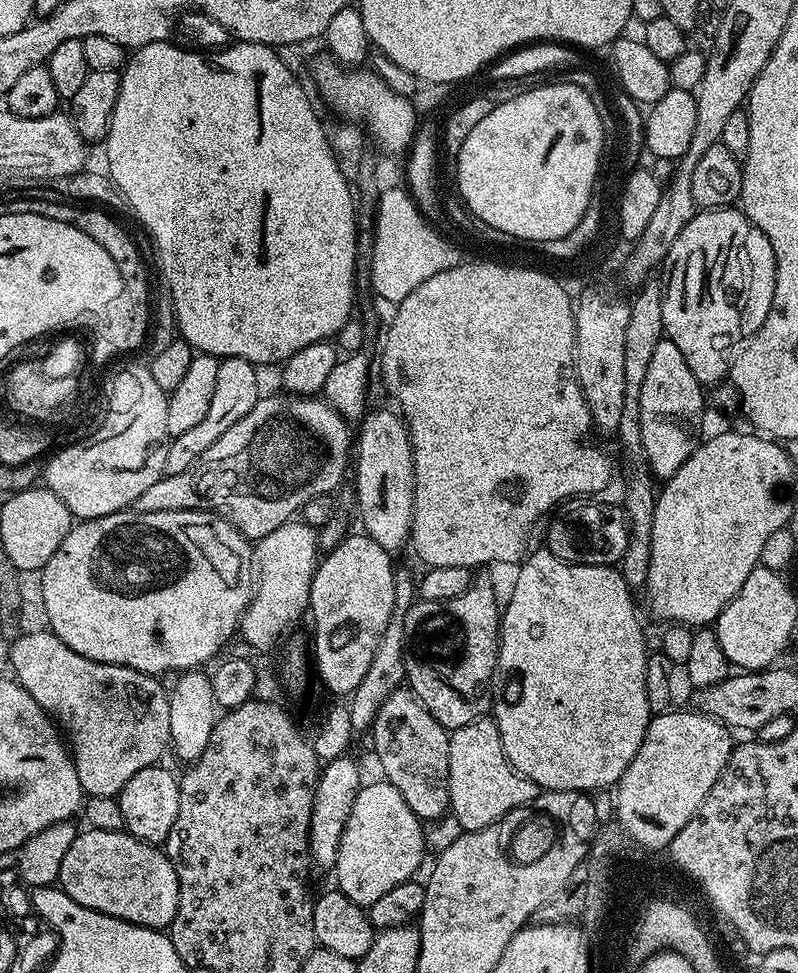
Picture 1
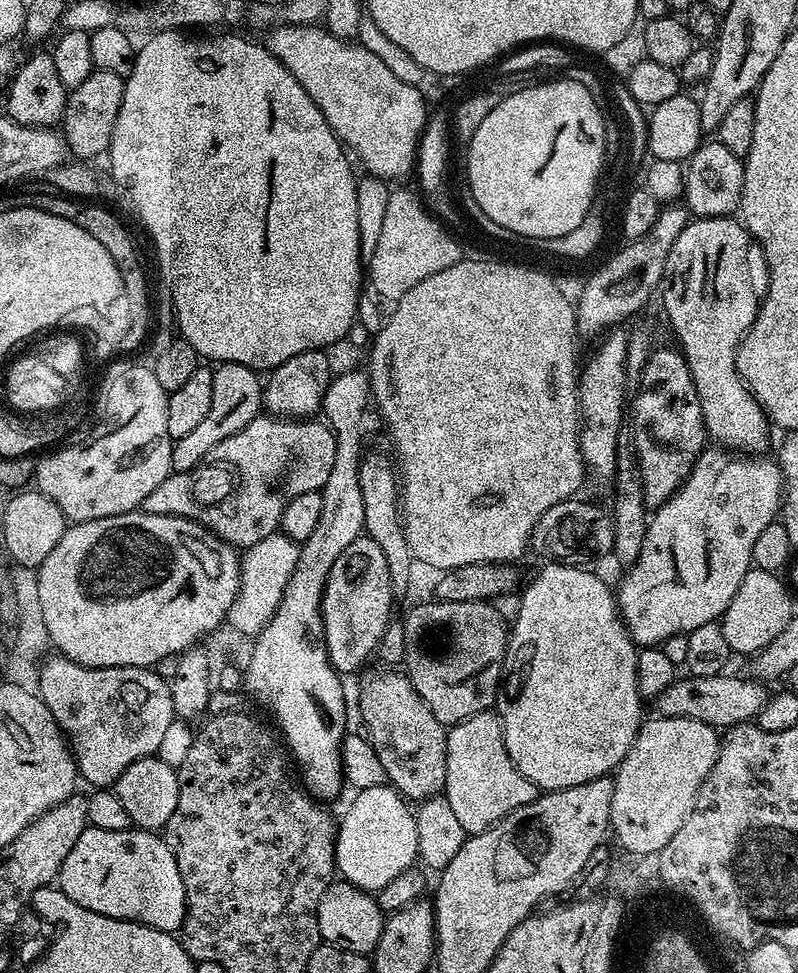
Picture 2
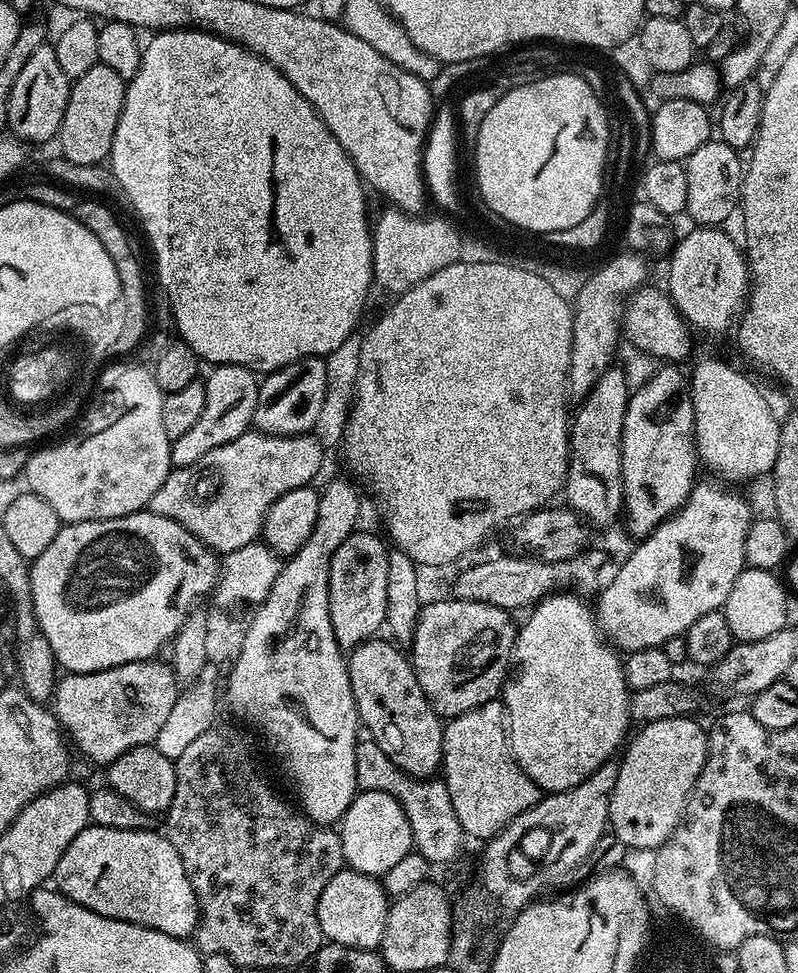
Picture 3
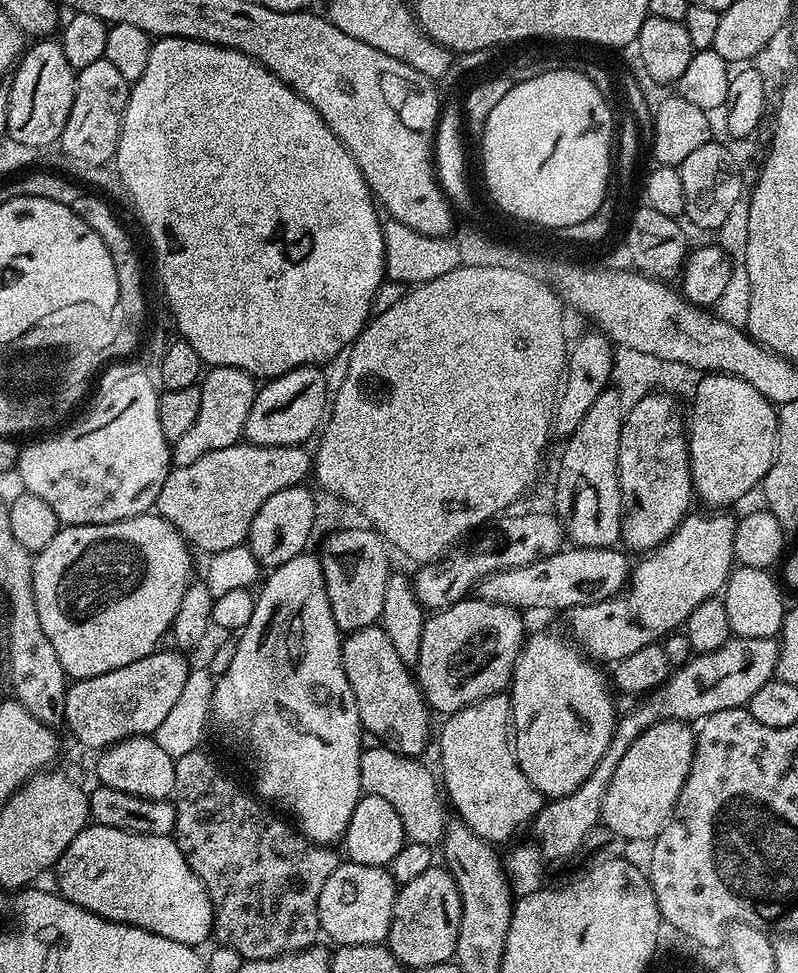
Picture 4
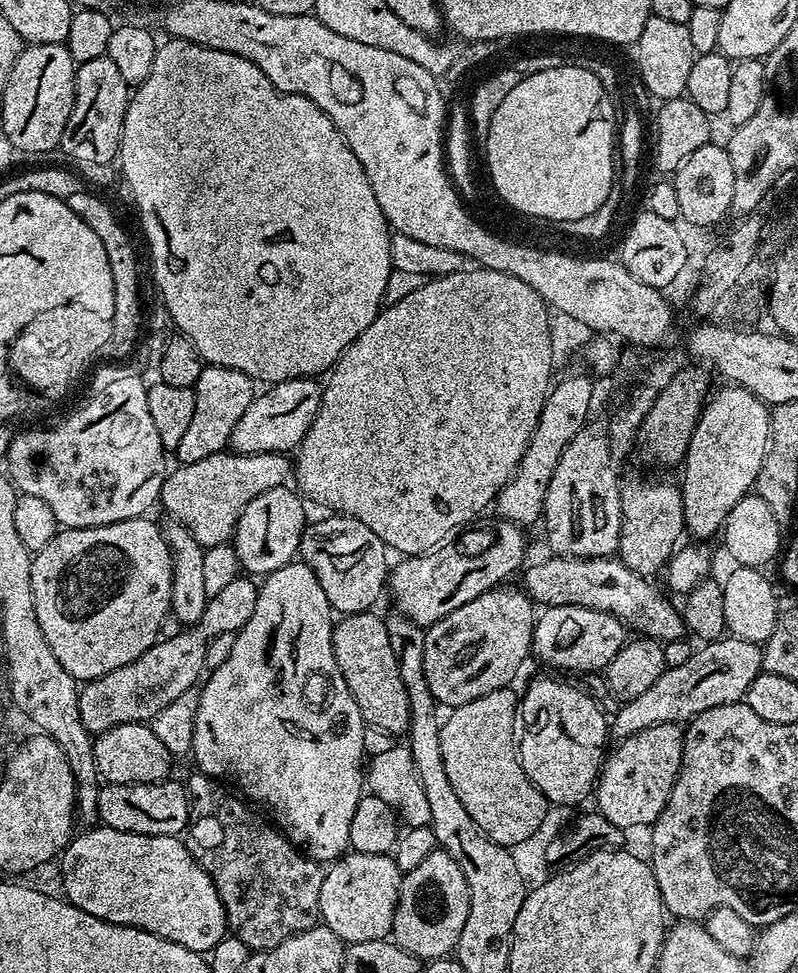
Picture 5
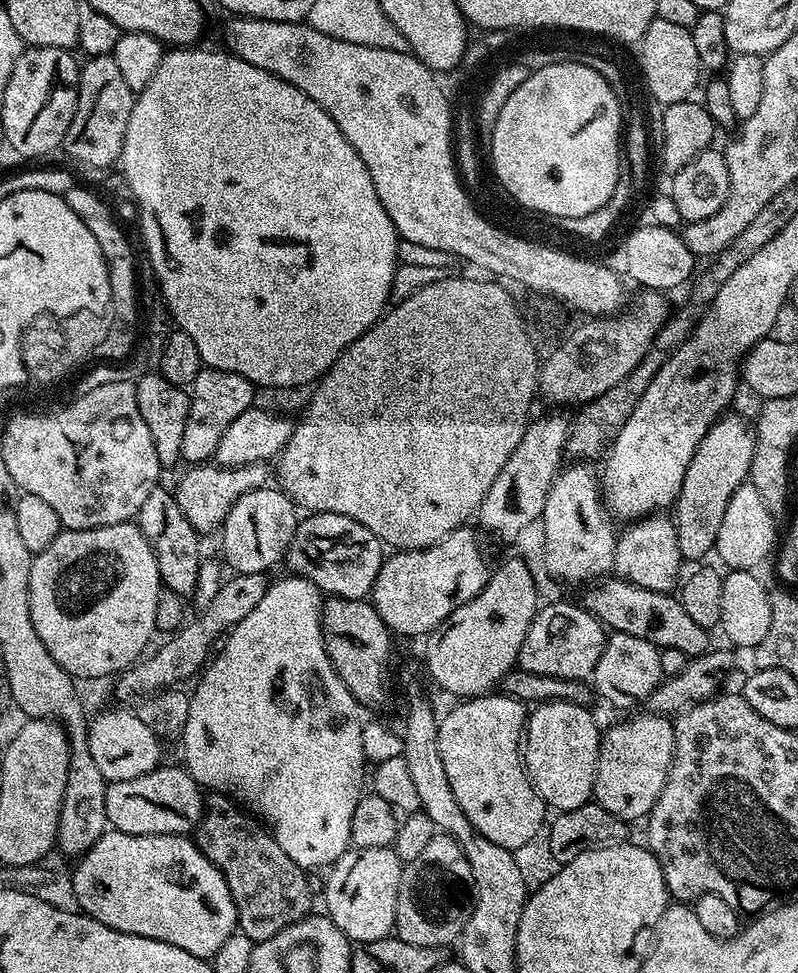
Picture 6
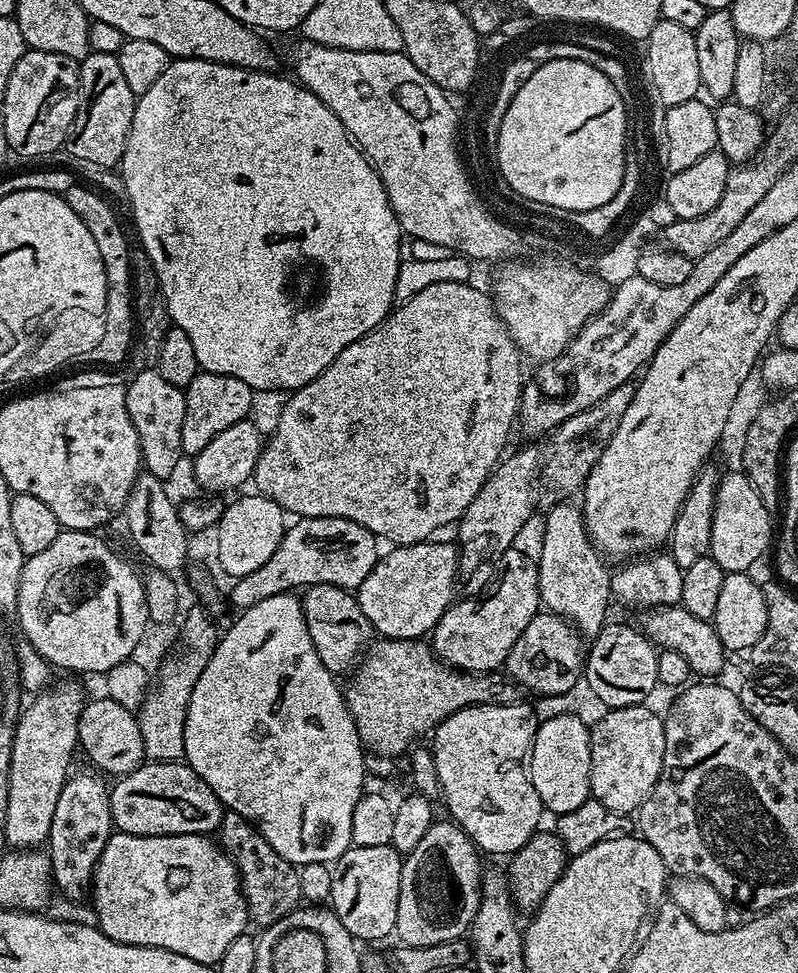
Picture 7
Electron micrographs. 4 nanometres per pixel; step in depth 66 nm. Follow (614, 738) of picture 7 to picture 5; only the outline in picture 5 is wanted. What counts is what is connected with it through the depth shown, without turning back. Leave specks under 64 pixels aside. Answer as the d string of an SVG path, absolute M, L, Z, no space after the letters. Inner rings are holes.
M670 723L650 726L633 736L619 741L616 749L607 753L606 759L601 767L599 777L594 789L595 807L614 826L625 830L631 828L644 828L655 824L656 819L662 814L666 802L670 798L670 790L674 786L677 774L680 773L682 762L682 750L684 749L684 733L679 723Z

